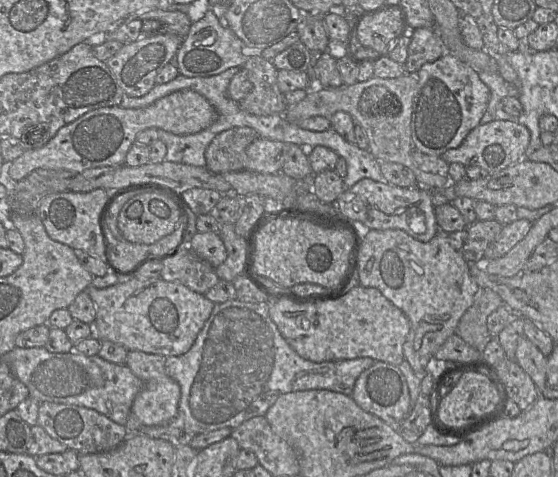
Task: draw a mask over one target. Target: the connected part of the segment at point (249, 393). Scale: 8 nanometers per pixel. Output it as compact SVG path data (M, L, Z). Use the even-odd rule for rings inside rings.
M236 298L223 303L215 303L210 317L207 319L203 328L198 333L192 347L183 355L166 357L166 373L169 377L174 379L179 384L181 390L177 416L168 423L168 426L183 428L186 431L191 432L193 434L208 433L222 428L234 429L241 425L243 422L253 417L265 416L268 409L274 404L274 402L280 395L295 391L330 390L345 394L347 396L351 396L357 378L363 371L371 367L375 362L376 361L374 359L369 357L338 361L327 361L321 363L315 363L306 360L299 356L280 334L276 324L270 318L269 302L249 303Z

